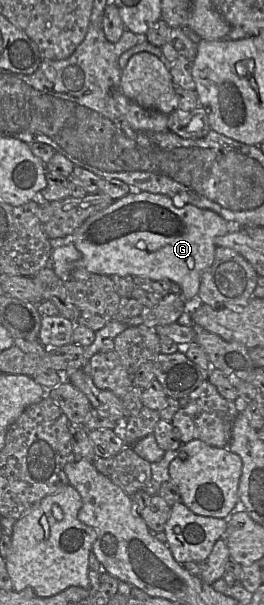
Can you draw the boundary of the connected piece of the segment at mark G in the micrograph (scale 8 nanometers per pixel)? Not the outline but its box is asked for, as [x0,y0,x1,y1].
[51,189,233,302]

